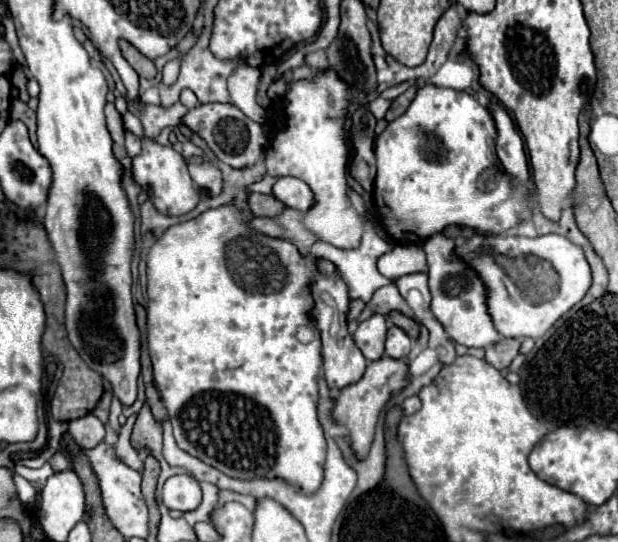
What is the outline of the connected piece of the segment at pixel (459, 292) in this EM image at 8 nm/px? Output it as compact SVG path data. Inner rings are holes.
M434 234L422 242L422 248L428 258L428 286L432 294L430 310L436 320L458 344L464 344L468 348L486 348L488 344L496 344L496 340L500 340L500 334L494 328L492 316L488 314L488 296L484 282L480 280L480 274L458 256L456 240L444 234Z

